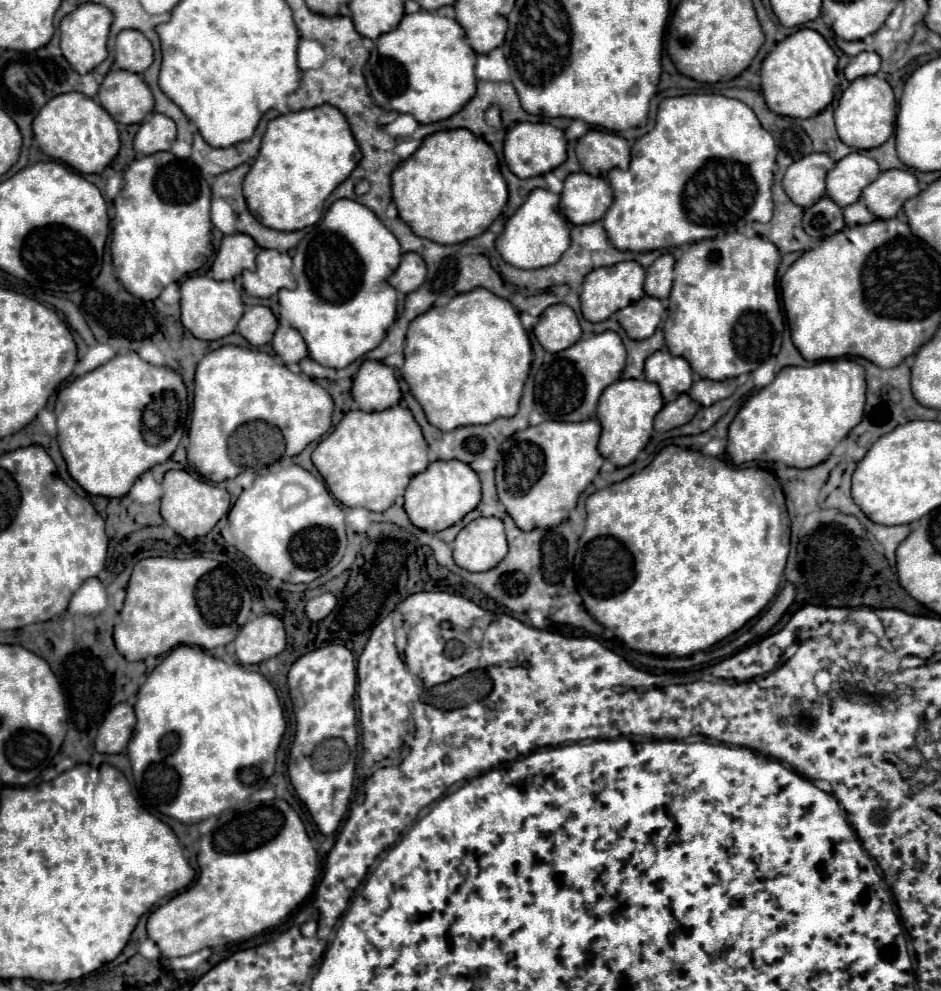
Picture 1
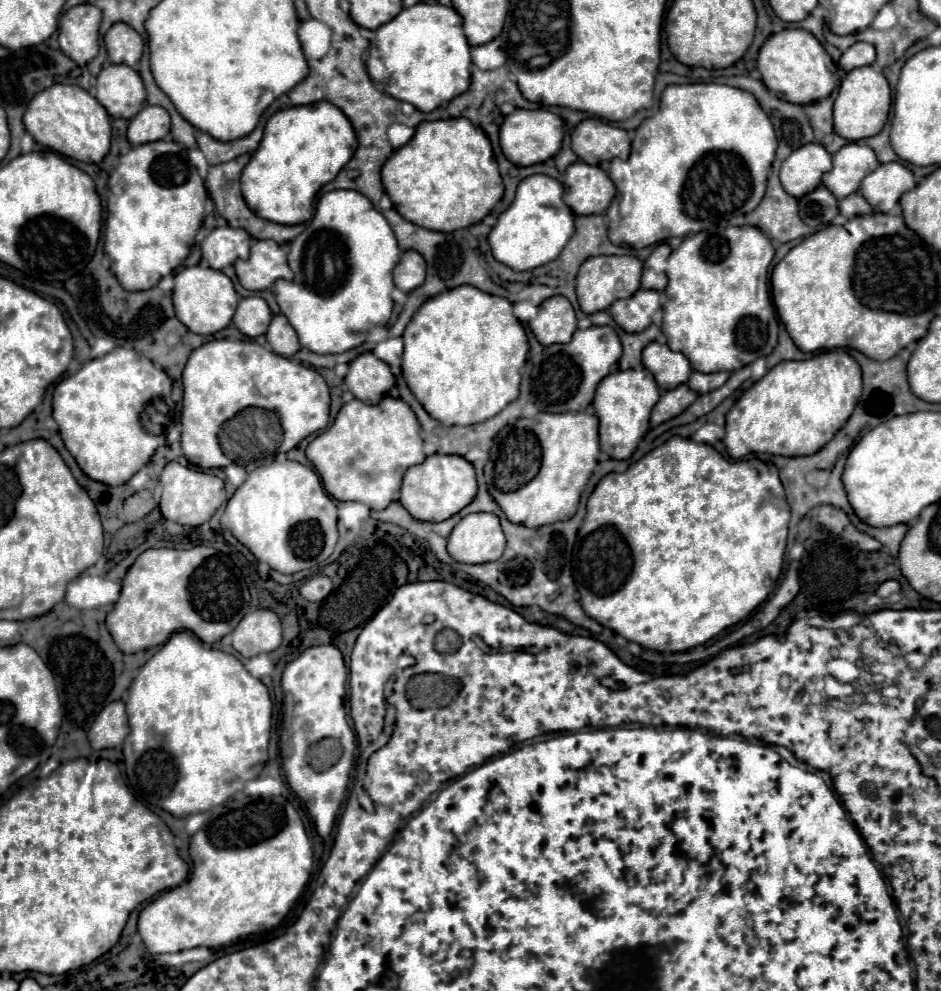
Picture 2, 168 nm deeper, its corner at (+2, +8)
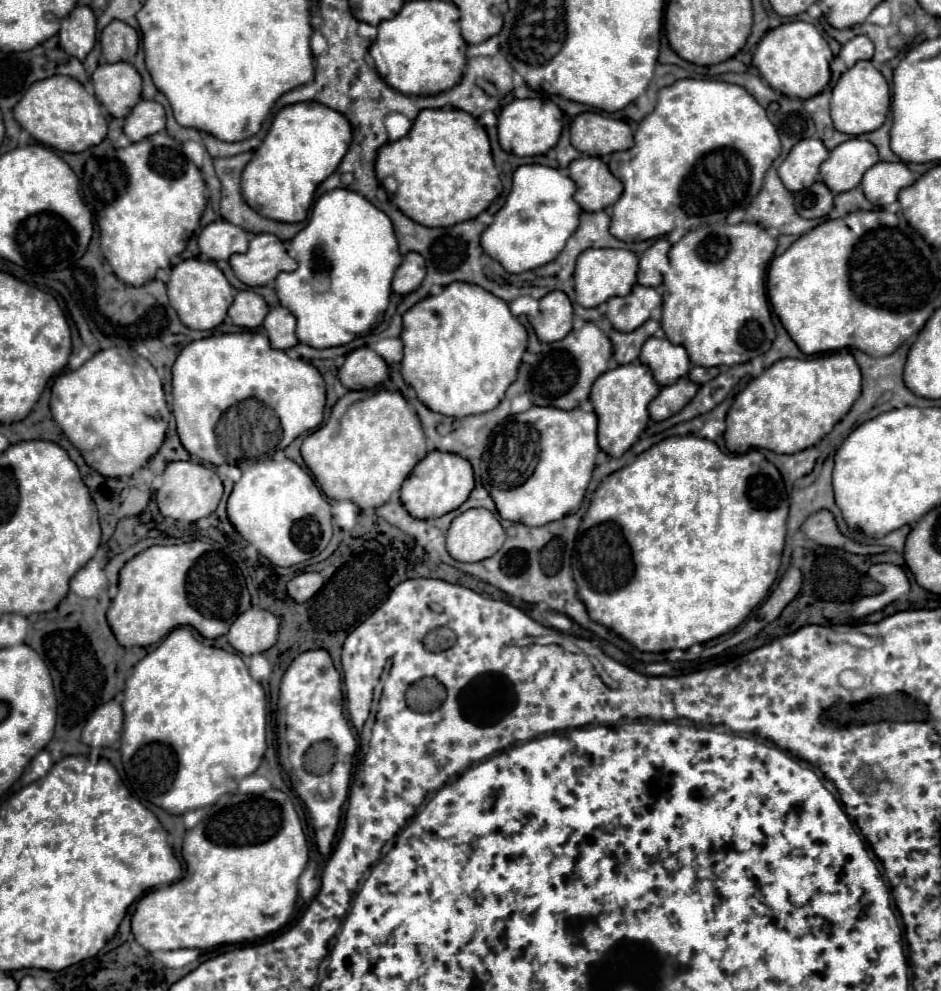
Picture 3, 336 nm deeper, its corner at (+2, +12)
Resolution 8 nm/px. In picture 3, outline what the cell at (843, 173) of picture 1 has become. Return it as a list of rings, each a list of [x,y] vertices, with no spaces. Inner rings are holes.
[[[850,138],[830,152],[830,158],[820,166],[824,184],[834,192],[848,192],[856,188],[864,172],[878,162],[878,150],[868,140]]]

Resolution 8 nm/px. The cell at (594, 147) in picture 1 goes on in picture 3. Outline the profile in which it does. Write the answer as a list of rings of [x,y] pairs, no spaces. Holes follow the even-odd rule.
[[[582,112],[570,126],[570,142],[588,156],[606,156],[634,146],[632,128],[624,120],[612,120],[596,112]]]

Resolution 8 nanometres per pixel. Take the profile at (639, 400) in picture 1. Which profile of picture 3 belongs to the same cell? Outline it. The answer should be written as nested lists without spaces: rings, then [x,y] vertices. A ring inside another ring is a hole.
[[[630,362],[598,376],[592,386],[590,400],[598,416],[598,444],[606,454],[620,458],[638,440],[640,432],[650,420],[648,404],[654,400],[654,396],[658,396],[658,392],[660,386],[654,382],[650,368],[640,362]]]

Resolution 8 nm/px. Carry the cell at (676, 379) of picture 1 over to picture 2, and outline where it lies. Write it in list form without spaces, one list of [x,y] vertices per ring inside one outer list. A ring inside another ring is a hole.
[[[650,342],[642,350],[642,362],[654,374],[660,390],[676,388],[678,384],[684,384],[692,374],[686,356],[682,352],[670,350],[666,344],[660,342]]]

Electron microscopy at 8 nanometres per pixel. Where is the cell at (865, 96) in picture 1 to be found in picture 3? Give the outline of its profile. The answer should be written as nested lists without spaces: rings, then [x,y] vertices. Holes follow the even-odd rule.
[[[858,62],[852,68],[848,68],[836,82],[832,90],[830,106],[832,106],[834,128],[838,132],[844,132],[850,136],[866,134],[866,132],[878,130],[884,124],[890,108],[890,86],[886,78],[880,74],[880,70],[874,68],[872,62]]]

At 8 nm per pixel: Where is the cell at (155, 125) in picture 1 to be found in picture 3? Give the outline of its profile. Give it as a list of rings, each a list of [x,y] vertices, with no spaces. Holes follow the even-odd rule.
[[[140,100],[124,122],[124,134],[130,138],[130,142],[138,142],[146,136],[162,132],[164,128],[166,128],[166,112],[162,104],[154,100]]]

